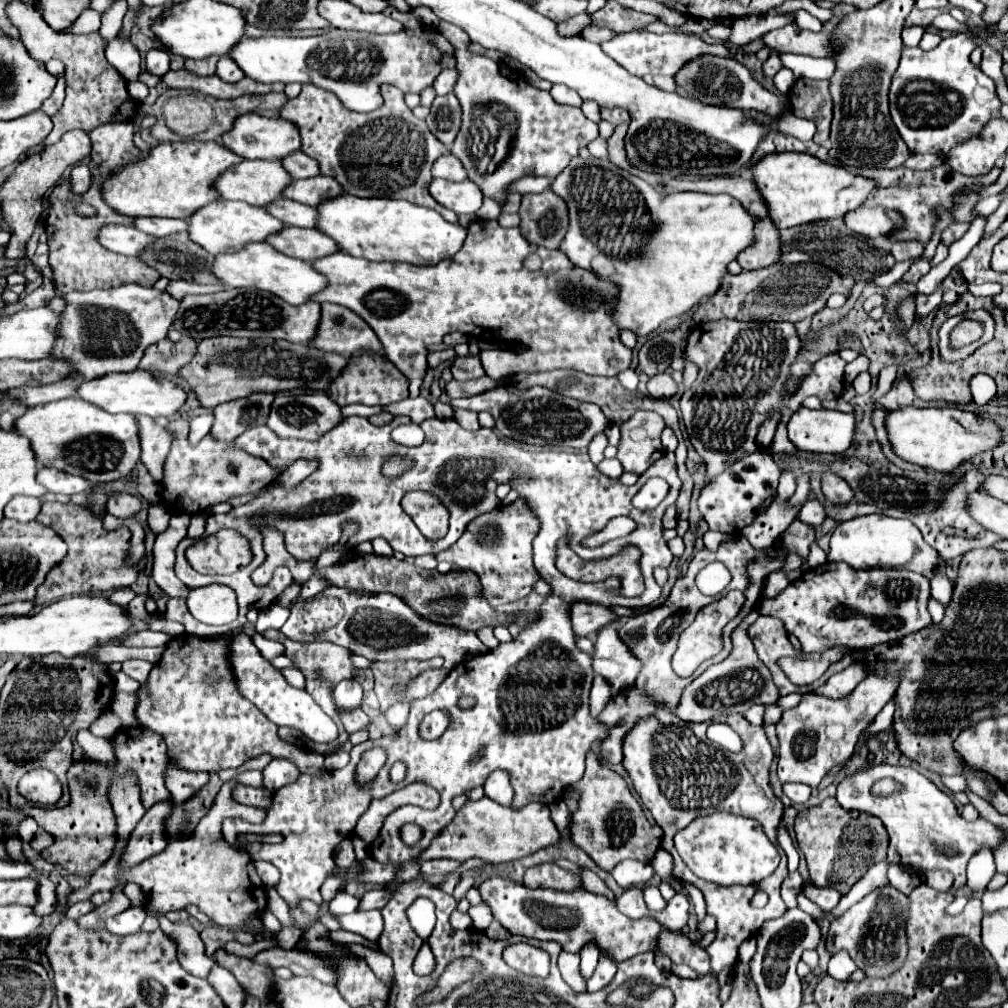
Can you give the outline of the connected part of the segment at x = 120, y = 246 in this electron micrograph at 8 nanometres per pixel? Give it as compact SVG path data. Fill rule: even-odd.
M104 226L104 230L98 234L98 240L112 252L124 256L140 256L140 250L146 250L156 238L128 226Z

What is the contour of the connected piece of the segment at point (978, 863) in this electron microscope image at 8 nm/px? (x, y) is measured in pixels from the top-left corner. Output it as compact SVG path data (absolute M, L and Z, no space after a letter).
M982 848L980 854L976 854L968 864L968 882L966 882L966 886L972 892L984 892L994 874L996 874L994 856L988 848Z

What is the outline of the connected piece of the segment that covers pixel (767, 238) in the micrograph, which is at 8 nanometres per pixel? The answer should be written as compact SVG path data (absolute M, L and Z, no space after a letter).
M764 218L756 226L756 244L740 252L738 264L744 270L758 270L772 266L780 260L780 232L770 218Z

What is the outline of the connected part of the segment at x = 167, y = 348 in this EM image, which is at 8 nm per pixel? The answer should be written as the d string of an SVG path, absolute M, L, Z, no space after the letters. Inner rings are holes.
M184 336L180 342L172 342L168 338L148 346L144 358L140 362L140 370L148 370L152 374L160 374L162 378L174 378L176 372L186 366L196 354L198 342L194 338Z

